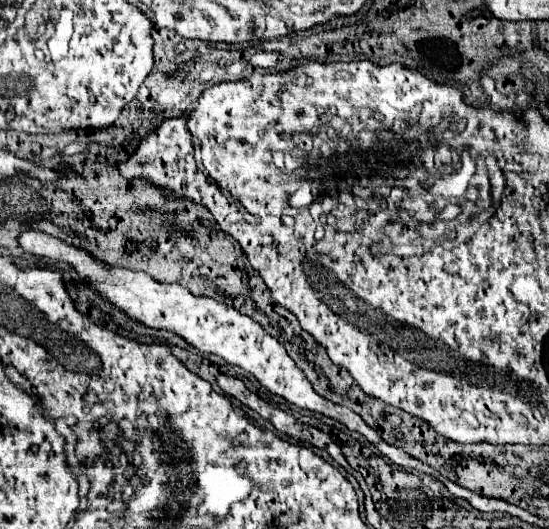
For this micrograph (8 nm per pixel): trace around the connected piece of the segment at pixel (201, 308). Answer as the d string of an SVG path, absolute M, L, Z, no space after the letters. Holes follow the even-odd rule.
M32 229L22 231L18 235L18 247L26 253L36 255L36 257L46 257L52 261L64 261L64 263L72 265L74 271L78 273L78 277L82 277L86 281L88 289L92 289L94 293L104 297L112 307L124 311L132 321L156 330L170 331L178 337L182 337L182 333L188 331L188 335L182 337L182 339L186 339L186 343L190 343L198 351L214 353L230 365L242 367L244 371L252 373L260 381L260 385L268 387L270 393L280 395L286 401L290 401L302 409L332 417L334 421L344 423L352 431L360 431L376 447L382 443L382 437L374 429L370 429L358 413L350 411L348 407L334 405L332 401L316 395L316 391L312 389L312 385L308 383L304 373L298 371L298 367L288 357L286 349L272 335L268 335L256 321L238 313L236 309L232 309L224 303L218 303L210 297L196 297L190 291L186 291L186 287L182 287L182 285L158 283L150 275L146 275L144 271L126 269L126 267L112 267L100 259L94 259L94 255L88 253L86 249L66 245L58 237L52 237L44 231L32 231ZM296 377L300 377L300 385L302 385L300 389L294 387Z

